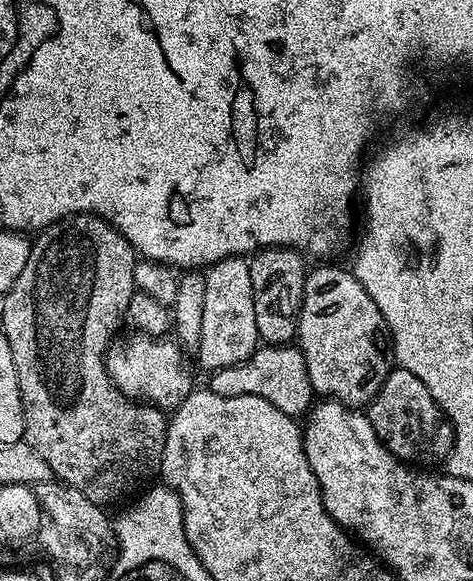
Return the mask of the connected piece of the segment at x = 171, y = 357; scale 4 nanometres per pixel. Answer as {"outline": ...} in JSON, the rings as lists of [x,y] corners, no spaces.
{"outline":[[[137,332],[131,335],[123,346],[111,345],[107,353],[106,370],[110,378],[127,398],[149,402],[163,412],[173,411],[190,395],[195,385],[190,366],[182,359],[182,347],[169,337],[150,338]]]}

